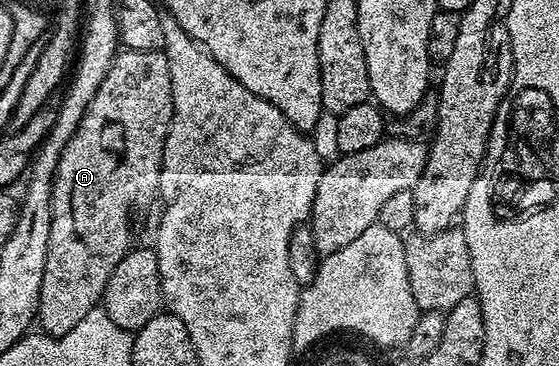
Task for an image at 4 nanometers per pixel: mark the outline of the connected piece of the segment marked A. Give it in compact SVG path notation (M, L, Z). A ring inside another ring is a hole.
M119 50L76 133L62 151L62 160L54 174L54 188L50 194L52 221L48 233L48 261L44 261L37 317L40 327L42 323L41 330L52 338L59 339L76 329L90 310L101 304L108 277L112 277L118 262L131 251L135 240L130 228L130 214L137 207L146 207L153 199L155 202L159 198L162 150L173 112L172 81L165 51Z

